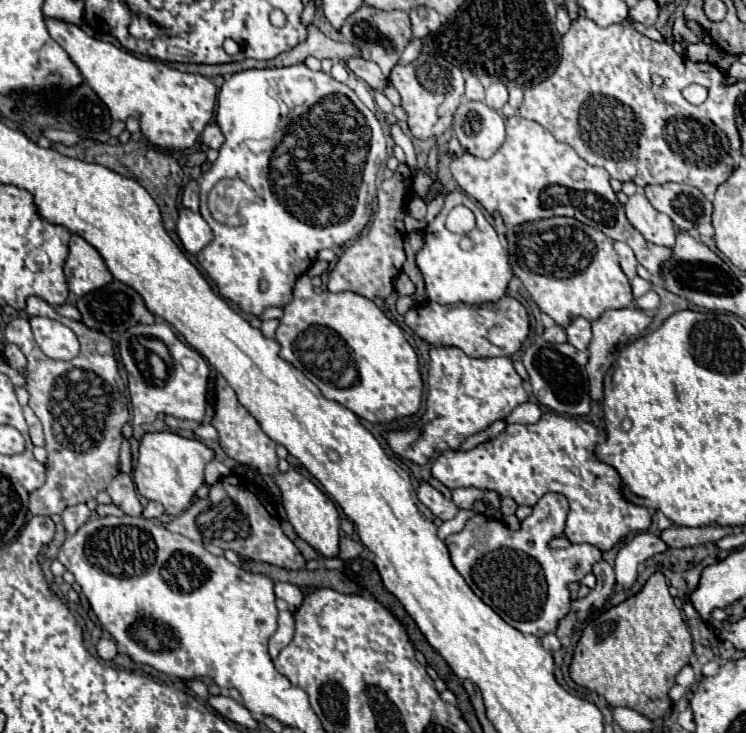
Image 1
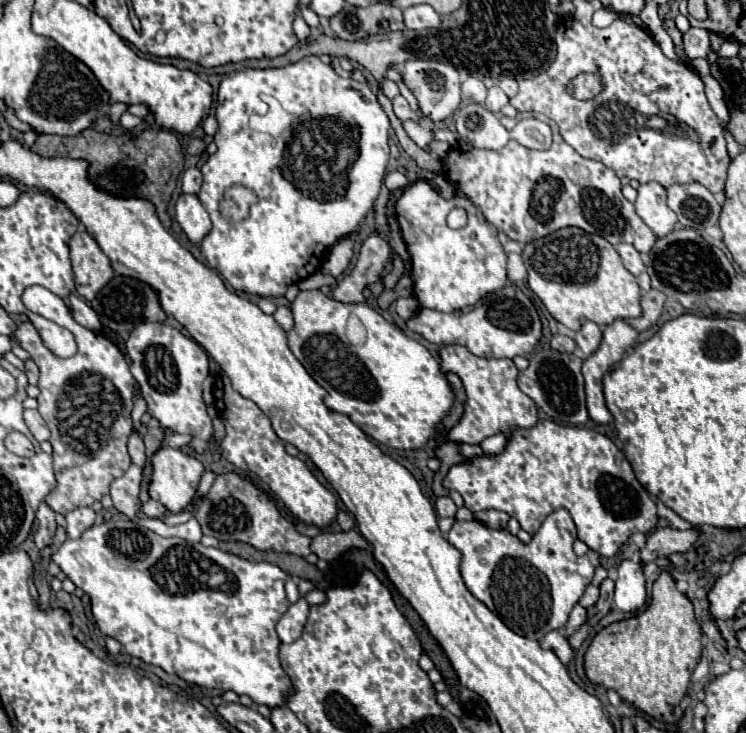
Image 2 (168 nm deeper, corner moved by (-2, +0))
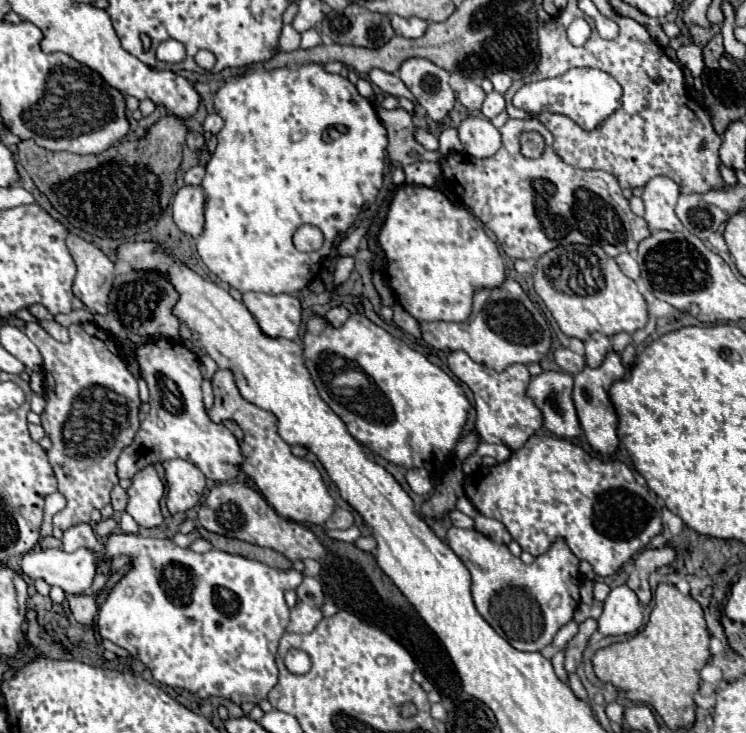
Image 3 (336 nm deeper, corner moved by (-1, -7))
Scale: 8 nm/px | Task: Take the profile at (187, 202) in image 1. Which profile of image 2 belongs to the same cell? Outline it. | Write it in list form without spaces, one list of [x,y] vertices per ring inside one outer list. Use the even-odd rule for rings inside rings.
[[[191,167],[191,169],[187,169],[185,173],[183,173],[183,191],[185,193],[199,193],[199,189],[201,189],[201,171],[197,169],[197,167]]]

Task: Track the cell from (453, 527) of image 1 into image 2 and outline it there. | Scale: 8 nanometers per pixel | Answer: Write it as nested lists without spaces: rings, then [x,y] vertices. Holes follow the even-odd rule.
[[[551,419],[537,421],[533,429],[519,429],[517,433],[513,433],[507,441],[505,451],[499,455],[483,455],[451,467],[443,485],[447,489],[457,489],[465,499],[465,507],[473,513],[483,509],[505,511],[507,515],[515,517],[521,529],[531,537],[537,533],[547,515],[563,507],[571,513],[571,519],[577,527],[577,539],[583,541],[599,557],[613,557],[633,533],[651,533],[659,521],[653,497],[637,481],[623,451],[617,449],[617,445],[609,437],[593,429],[563,427],[553,423]]]

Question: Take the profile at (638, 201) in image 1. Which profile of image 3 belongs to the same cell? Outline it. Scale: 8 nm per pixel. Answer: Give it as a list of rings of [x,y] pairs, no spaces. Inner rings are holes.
[[[656,176],[644,186],[644,220],[650,230],[682,230],[682,222],[674,214],[676,200],[680,196],[678,186],[666,178],[666,176]]]

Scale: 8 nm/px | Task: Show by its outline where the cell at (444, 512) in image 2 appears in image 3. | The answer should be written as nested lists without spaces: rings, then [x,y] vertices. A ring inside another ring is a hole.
[[[450,510],[450,512],[448,512],[448,520],[450,520],[454,526],[458,526],[458,528],[472,528],[472,526],[474,526],[474,520],[468,518],[466,514],[462,514],[460,510]]]

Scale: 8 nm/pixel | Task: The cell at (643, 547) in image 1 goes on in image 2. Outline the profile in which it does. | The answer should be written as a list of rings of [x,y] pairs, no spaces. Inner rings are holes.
[[[623,561],[617,569],[613,605],[625,613],[637,613],[645,605],[645,577],[643,565],[637,561]]]

